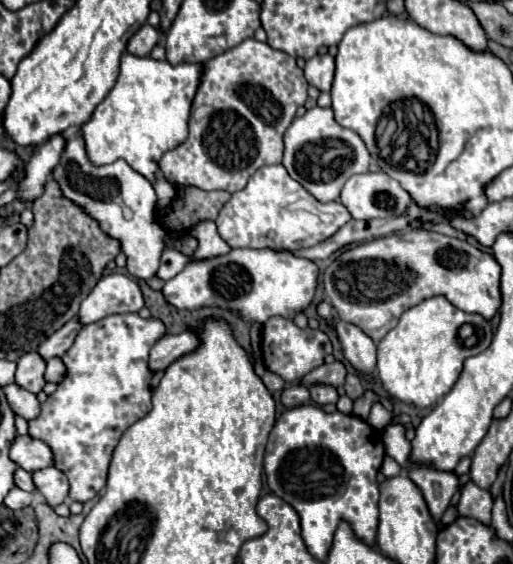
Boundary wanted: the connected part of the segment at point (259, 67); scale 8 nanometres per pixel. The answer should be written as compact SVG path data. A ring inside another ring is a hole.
M245 39L241 45L227 49L225 53L211 57L203 63L201 81L191 105L189 135L175 149L167 151L161 161L161 173L179 183L205 191L227 191L237 193L245 189L249 177L265 167L279 165L283 157L283 133L291 125L299 107L307 101L307 81L295 59L283 51L271 49L267 43L257 39Z

